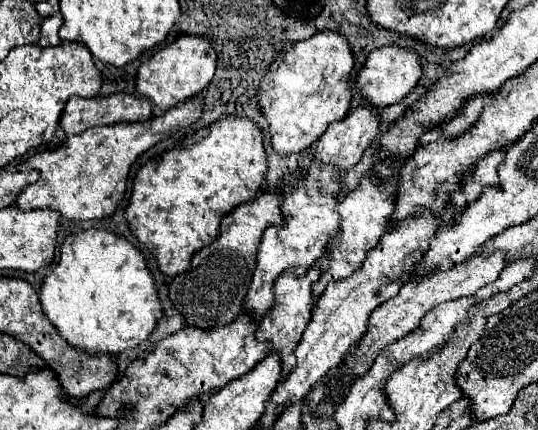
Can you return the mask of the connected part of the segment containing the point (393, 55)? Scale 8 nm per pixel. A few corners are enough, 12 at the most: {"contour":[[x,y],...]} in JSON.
{"contour":[[396,45],[368,55],[356,89],[378,109],[400,103],[422,69]]}

